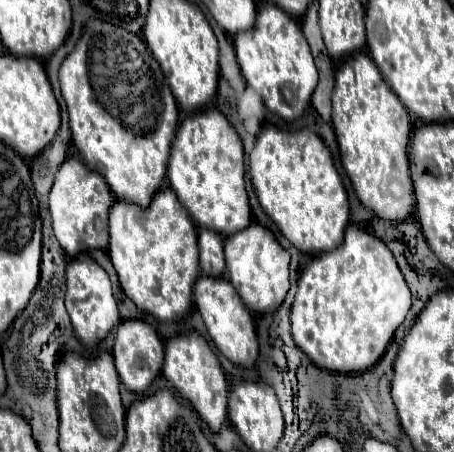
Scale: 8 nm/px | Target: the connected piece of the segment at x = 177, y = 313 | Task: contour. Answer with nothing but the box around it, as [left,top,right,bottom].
[108,187,198,317]

